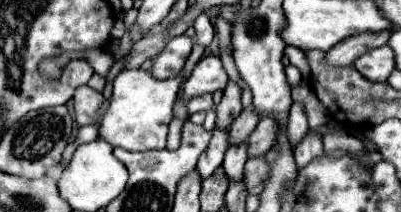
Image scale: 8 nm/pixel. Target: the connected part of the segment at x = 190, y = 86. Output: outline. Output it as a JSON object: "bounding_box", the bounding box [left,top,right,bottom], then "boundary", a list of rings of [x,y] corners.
{"bounding_box":[173,56,227,120],"boundary":[[[207,56],[197,62],[191,76],[183,84],[183,90],[177,96],[177,102],[173,106],[173,116],[179,120],[187,120],[187,100],[201,96],[205,92],[215,92],[219,88],[227,86],[227,74],[221,66],[221,60],[217,56]]]}

